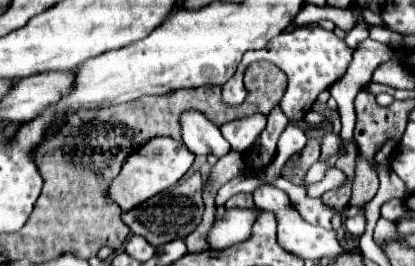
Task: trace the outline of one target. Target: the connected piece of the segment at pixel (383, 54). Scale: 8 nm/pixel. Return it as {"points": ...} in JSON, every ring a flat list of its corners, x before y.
{"points":[[365,39,355,47,351,65,347,67,347,73,343,79,339,79,335,85,331,85,329,93,337,101,337,109,341,113,341,137,351,139,353,137,353,127,355,127,355,109,353,109,353,99,355,95,371,83,371,73,373,69,379,67,379,63,389,61,393,57,393,51,377,43,373,39]]}

